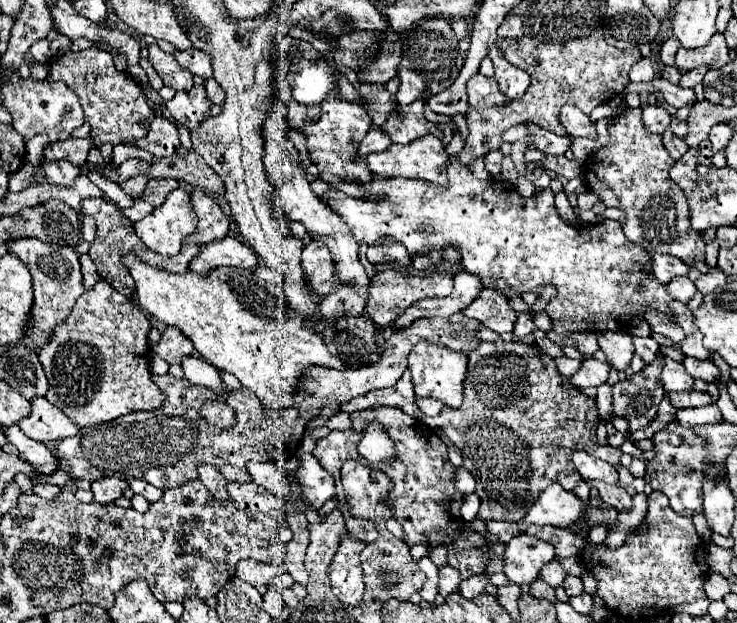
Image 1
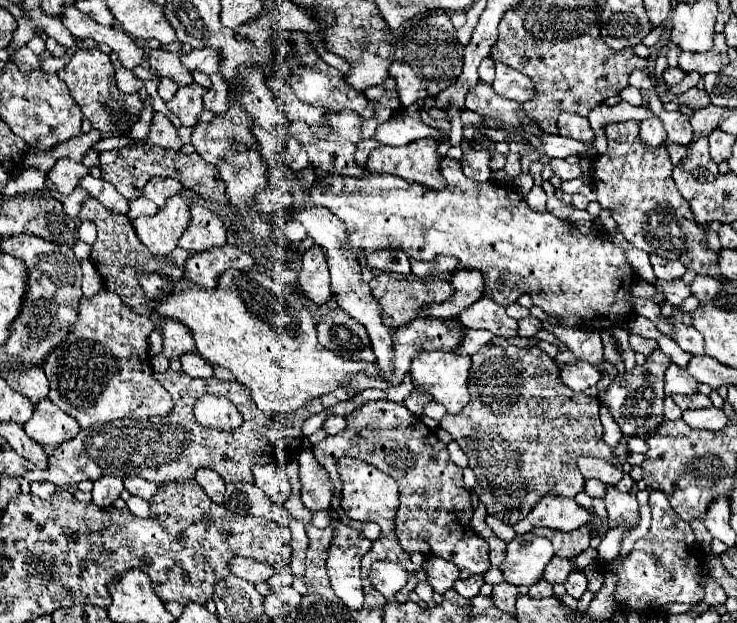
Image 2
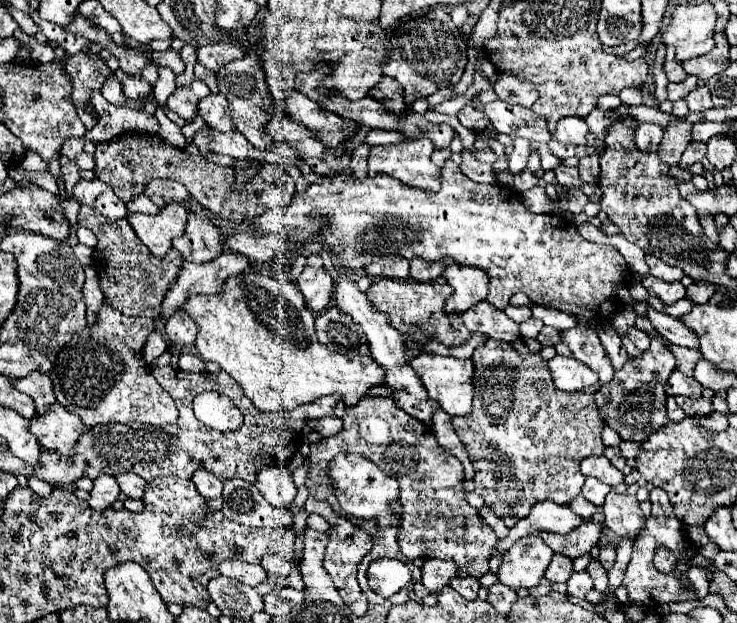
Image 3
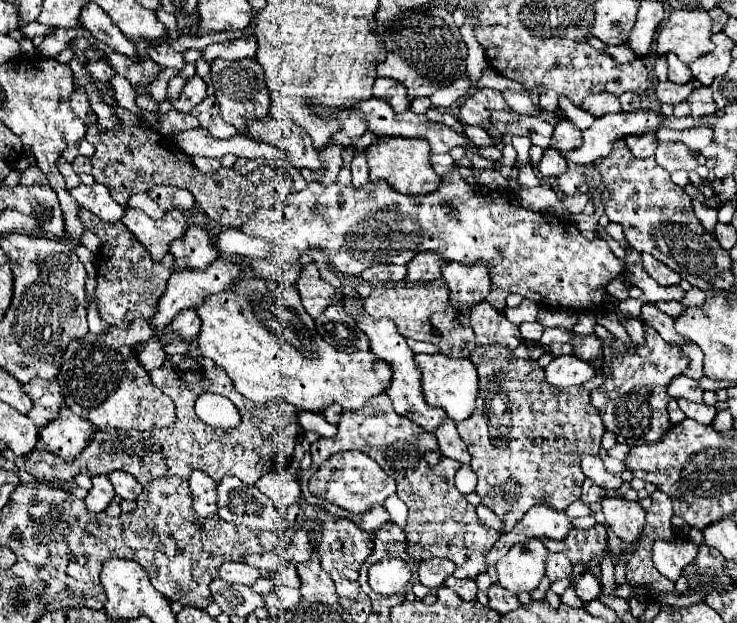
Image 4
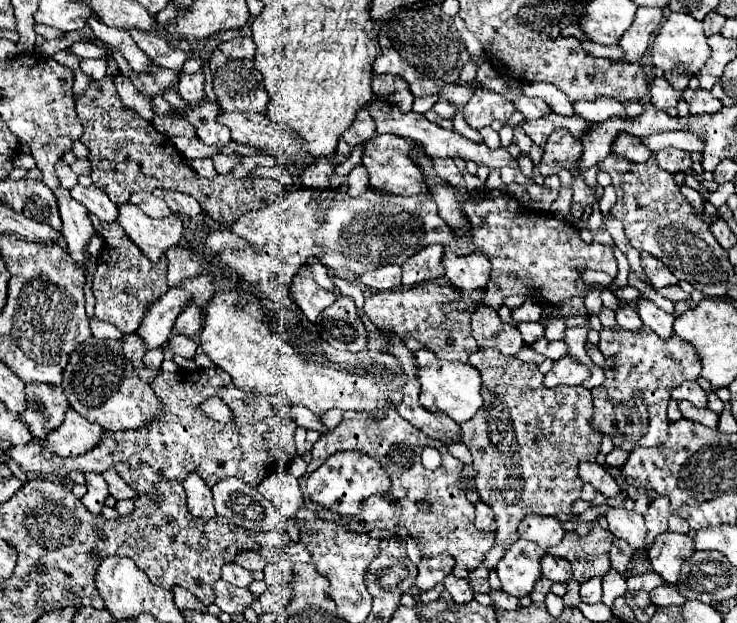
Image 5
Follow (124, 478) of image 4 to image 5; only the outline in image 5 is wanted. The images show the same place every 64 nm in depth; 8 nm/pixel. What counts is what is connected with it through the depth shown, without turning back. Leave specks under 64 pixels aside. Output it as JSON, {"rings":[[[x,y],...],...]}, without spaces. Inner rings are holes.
{"rings":[[[108,470],[108,472],[104,472],[102,476],[104,476],[104,480],[108,482],[110,496],[114,496],[116,500],[126,500],[126,498],[134,498],[134,496],[136,496],[136,490],[134,490],[130,484],[126,484],[126,482],[120,478],[118,472]]]}

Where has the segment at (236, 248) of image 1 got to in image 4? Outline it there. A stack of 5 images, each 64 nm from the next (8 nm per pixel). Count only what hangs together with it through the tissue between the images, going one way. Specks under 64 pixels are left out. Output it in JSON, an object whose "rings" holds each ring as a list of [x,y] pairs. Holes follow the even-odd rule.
{"rings":[[[218,258],[218,260],[214,260],[214,262],[212,262],[208,268],[204,268],[204,270],[194,270],[194,268],[192,268],[192,270],[188,270],[188,268],[186,268],[186,270],[176,270],[176,272],[170,276],[170,280],[168,280],[168,288],[166,288],[164,296],[158,300],[158,308],[156,308],[158,312],[156,312],[156,316],[152,318],[152,326],[156,328],[156,330],[154,330],[154,336],[160,334],[162,328],[164,328],[166,324],[170,324],[172,318],[174,318],[180,310],[186,310],[186,308],[192,308],[192,306],[200,304],[200,300],[204,300],[206,296],[218,294],[218,292],[222,292],[222,290],[228,290],[240,272],[242,272],[242,266],[236,264],[236,262],[232,262],[232,260],[228,260],[228,258]]]}

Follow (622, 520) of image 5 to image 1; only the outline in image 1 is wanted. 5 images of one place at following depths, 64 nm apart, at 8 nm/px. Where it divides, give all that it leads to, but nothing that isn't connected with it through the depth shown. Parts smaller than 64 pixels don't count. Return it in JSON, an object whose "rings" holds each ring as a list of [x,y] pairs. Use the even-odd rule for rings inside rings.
{"rings":[[[587,480],[587,484],[597,488],[598,492],[600,492],[600,498],[606,504],[614,506],[616,510],[620,510],[620,512],[632,506],[630,494],[622,486],[618,486],[618,484],[608,485],[600,480]]]}

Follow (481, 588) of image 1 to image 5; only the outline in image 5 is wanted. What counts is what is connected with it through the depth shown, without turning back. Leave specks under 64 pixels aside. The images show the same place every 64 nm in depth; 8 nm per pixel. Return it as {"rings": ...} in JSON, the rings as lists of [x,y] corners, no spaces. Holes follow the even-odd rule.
{"rings":[[[450,574],[444,578],[442,584],[446,584],[446,590],[452,594],[452,600],[456,604],[464,604],[474,598],[474,590],[470,588],[470,582],[466,578],[456,578]]]}

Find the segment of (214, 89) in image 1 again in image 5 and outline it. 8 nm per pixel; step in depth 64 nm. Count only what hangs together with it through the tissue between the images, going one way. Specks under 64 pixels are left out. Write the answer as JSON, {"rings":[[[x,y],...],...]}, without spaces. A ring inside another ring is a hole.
{"rings":[[[202,100],[196,108],[186,112],[188,120],[198,130],[196,134],[210,146],[230,142],[230,130],[218,122],[218,114],[220,114],[218,104],[210,100]]]}

